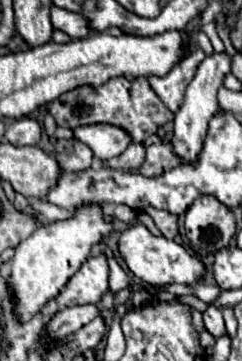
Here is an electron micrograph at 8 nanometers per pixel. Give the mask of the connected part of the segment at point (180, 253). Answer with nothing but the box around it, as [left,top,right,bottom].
[118,221,204,287]

